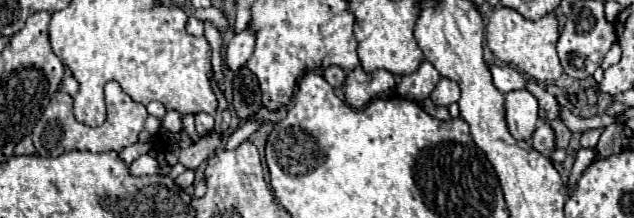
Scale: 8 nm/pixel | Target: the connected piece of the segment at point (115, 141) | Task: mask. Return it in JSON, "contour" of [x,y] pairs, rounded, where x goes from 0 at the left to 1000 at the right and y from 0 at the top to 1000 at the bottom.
{"contour":[[[174,372],[167,399],[167,491],[170,537],[164,573],[158,583],[139,583],[117,546],[114,528],[114,445],[88,417],[76,472],[76,491],[66,518],[66,546],[54,573],[50,601],[50,656],[57,674],[57,711],[63,720],[91,720],[110,693],[142,693],[142,702],[170,702],[170,693],[192,693],[196,674],[218,647],[218,610],[227,592],[227,555],[233,537],[233,509],[224,472],[208,463],[186,381]]]}

